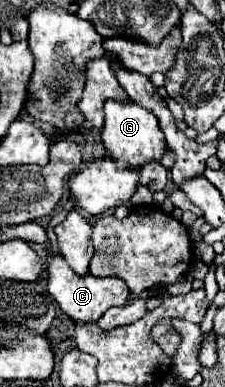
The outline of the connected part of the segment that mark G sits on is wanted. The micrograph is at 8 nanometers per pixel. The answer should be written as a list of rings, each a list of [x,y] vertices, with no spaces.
[[[108,100],[104,104],[102,144],[110,152],[110,156],[118,162],[118,168],[140,168],[150,160],[160,160],[166,148],[156,116],[132,100],[128,102]]]

